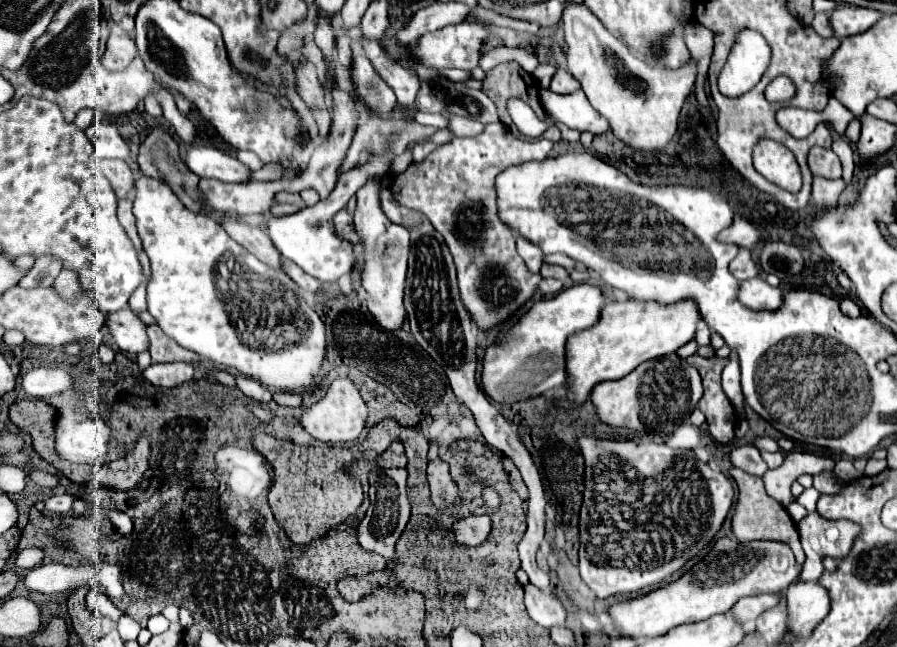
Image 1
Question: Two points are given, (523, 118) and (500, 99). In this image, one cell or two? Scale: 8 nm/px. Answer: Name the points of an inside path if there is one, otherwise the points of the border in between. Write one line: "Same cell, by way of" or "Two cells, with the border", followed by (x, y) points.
Two cells, with the border (519, 132), (507, 112), (506, 103), (509, 98), (517, 97), (528, 105)

